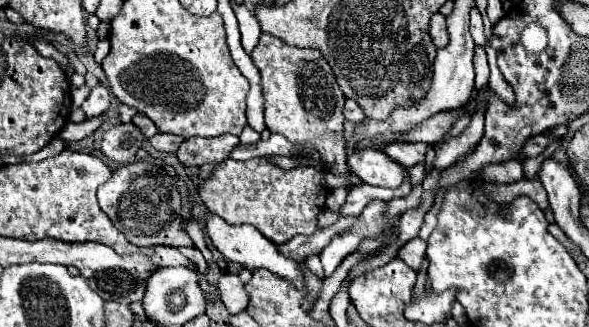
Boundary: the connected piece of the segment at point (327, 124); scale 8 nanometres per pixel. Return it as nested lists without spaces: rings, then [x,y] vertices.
[[[260,35],[258,45],[250,53],[254,65],[262,75],[262,93],[264,93],[264,117],[270,133],[280,133],[288,141],[306,141],[308,137],[332,137],[336,139],[320,139],[316,151],[320,153],[326,169],[338,177],[350,179],[348,167],[344,167],[344,157],[348,155],[346,145],[340,141],[342,133],[342,107],[344,93],[340,91],[336,77],[330,65],[320,57],[316,49],[300,49],[284,43],[272,35]]]

